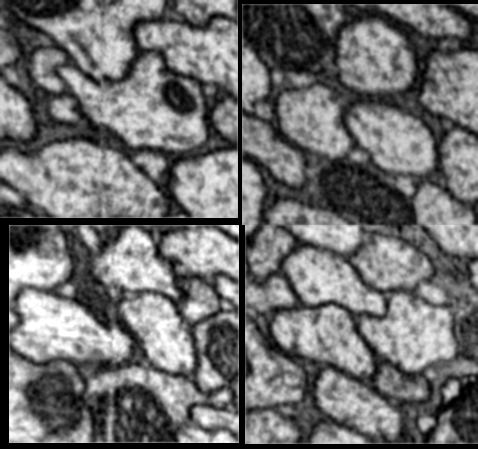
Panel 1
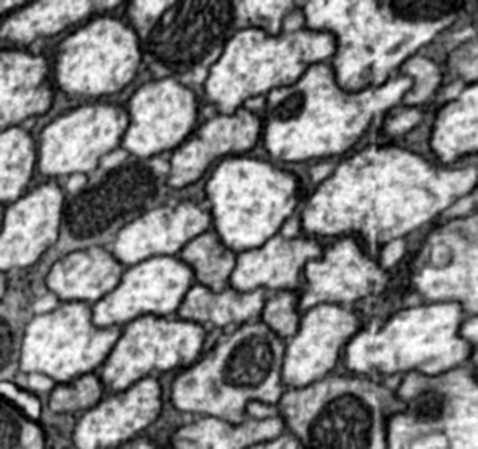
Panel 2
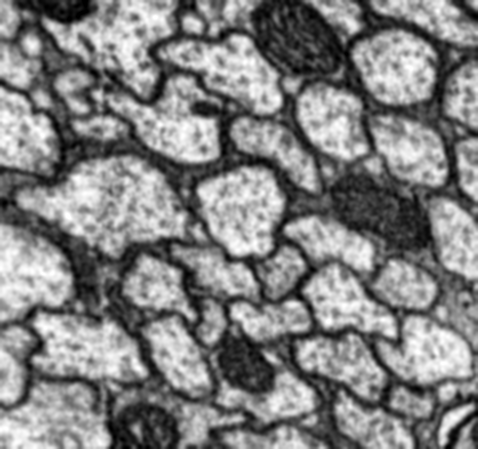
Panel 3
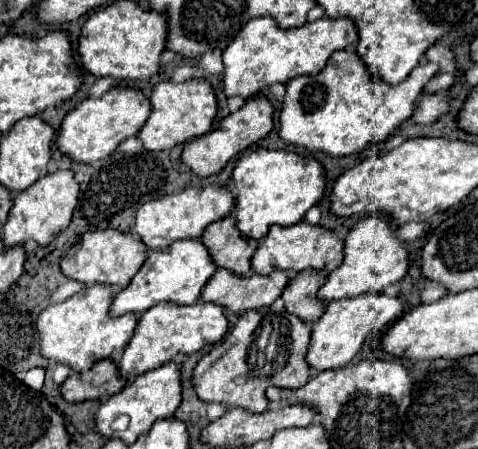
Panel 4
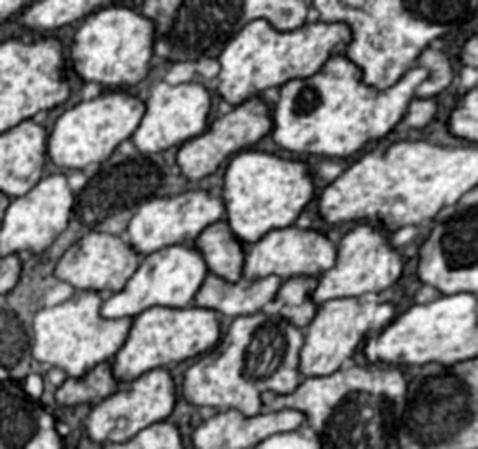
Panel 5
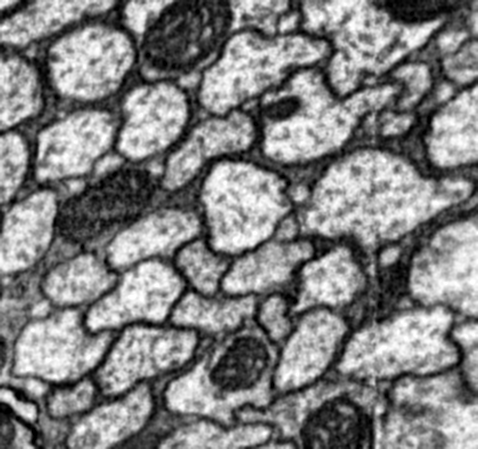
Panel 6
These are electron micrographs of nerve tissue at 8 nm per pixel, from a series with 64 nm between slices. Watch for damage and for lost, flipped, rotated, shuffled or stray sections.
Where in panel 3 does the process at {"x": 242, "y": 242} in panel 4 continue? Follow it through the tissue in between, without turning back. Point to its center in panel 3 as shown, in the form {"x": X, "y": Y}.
{"x": 280, "y": 276}

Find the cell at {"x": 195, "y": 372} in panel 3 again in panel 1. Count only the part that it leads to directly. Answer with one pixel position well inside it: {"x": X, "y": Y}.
{"x": 152, "y": 318}

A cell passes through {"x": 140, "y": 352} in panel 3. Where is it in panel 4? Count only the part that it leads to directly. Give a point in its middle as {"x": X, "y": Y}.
{"x": 456, "y": 327}

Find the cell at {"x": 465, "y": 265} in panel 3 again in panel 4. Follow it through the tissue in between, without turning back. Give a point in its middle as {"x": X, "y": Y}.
{"x": 41, "y": 214}

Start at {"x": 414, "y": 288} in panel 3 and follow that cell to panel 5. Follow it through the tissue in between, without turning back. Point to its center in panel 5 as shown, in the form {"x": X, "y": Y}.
{"x": 98, "y": 262}

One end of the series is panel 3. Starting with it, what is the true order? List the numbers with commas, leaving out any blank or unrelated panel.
3, 6, 2, 1, 5, 4

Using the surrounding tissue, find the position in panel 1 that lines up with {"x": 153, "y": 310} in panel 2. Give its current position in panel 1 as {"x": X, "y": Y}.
{"x": 329, "y": 304}

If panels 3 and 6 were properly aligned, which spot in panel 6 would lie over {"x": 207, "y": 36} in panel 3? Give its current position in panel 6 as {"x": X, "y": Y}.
{"x": 270, "y": 36}

